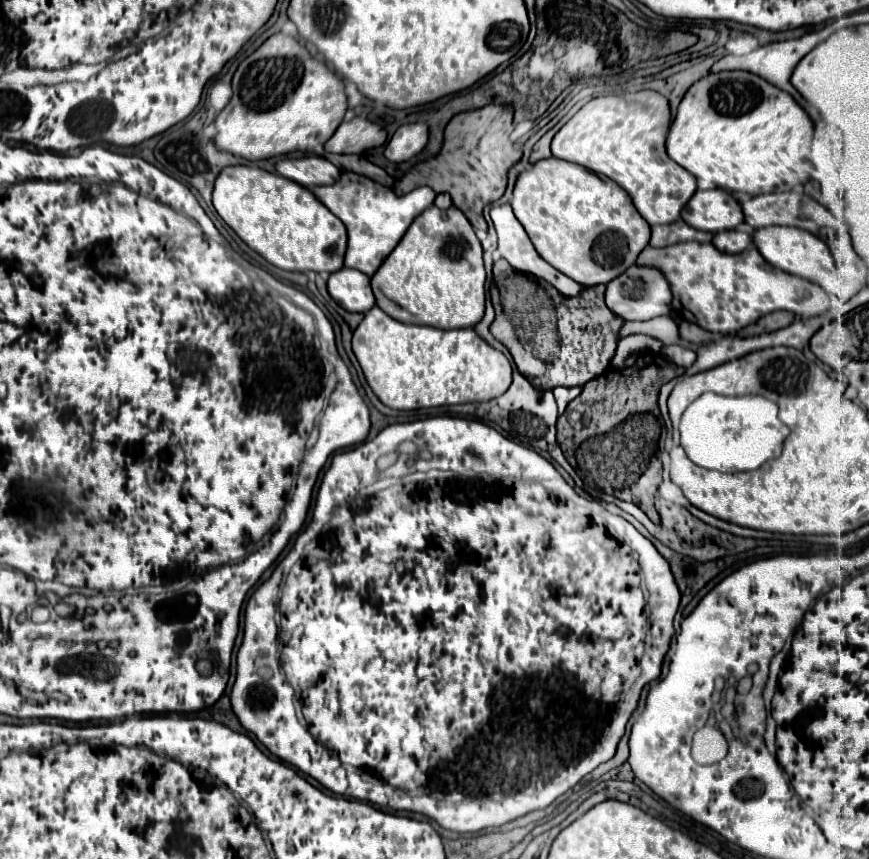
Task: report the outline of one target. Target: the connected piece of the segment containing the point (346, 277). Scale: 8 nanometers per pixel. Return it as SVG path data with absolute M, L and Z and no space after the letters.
M342 267L340 271L334 271L328 279L328 293L350 313L366 313L376 305L370 279L356 269Z

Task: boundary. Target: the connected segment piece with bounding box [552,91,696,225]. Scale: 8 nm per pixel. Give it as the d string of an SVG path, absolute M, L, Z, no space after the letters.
M638 91L622 95L606 95L588 101L552 139L552 155L582 165L598 175L616 181L632 199L638 213L650 225L668 225L680 219L680 209L696 191L696 177L672 161L664 149L666 131L670 127L668 99L656 91Z

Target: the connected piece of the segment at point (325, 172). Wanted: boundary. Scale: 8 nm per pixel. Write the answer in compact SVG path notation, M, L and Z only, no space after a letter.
M316 155L300 159L282 159L276 163L276 173L308 189L316 185L332 185L340 177L340 169L336 165Z

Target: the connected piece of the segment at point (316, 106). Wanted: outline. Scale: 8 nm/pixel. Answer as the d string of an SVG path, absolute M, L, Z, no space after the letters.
M276 33L268 37L250 57L246 57L238 65L232 79L232 89L234 89L234 95L230 103L214 119L214 125L216 125L214 145L218 149L230 151L236 157L244 157L248 161L270 159L276 155L292 153L292 151L322 155L324 143L336 131L336 127L340 125L348 109L342 79L338 79L332 71L328 71L324 63L316 61L306 51L306 47L300 45L294 37L288 37L284 33Z

